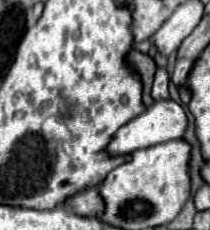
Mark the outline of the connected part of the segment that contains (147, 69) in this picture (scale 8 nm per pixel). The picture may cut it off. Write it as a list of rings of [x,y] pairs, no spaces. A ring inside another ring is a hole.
[[[133,50],[129,54],[129,62],[139,72],[139,76],[143,80],[143,102],[147,106],[151,106],[155,102],[151,98],[151,86],[153,86],[153,78],[155,78],[155,72],[157,72],[157,64],[149,54],[143,54],[143,52],[137,52],[137,50]]]

